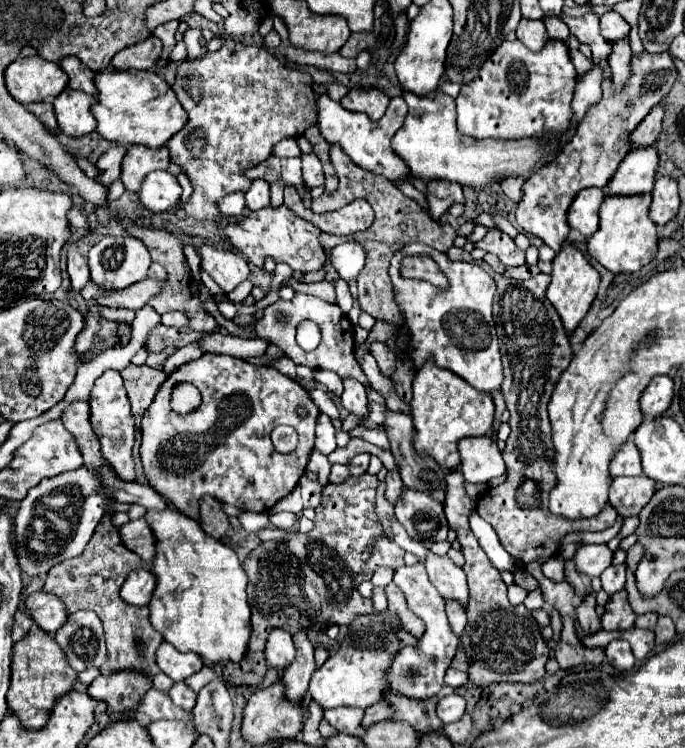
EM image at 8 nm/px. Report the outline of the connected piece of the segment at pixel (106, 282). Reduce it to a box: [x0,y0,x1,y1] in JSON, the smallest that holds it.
[88,235,152,291]

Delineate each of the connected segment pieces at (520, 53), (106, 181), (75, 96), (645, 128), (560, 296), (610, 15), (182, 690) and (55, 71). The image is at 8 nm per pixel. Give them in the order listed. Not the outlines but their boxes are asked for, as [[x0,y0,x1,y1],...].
[[458,39,576,139],[96,145,126,185],[54,87,96,137],[630,107,664,149],[546,243,600,335],[600,11,628,41],[170,683,196,711],[4,55,68,105]]

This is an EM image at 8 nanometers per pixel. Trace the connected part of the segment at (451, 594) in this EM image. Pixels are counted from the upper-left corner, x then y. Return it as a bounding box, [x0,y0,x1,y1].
[426,553,468,605]

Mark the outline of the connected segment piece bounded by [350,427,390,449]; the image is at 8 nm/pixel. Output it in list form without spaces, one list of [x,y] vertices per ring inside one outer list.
[[[354,427],[354,429],[350,431],[350,437],[360,437],[360,439],[364,439],[364,441],[372,443],[372,445],[378,445],[380,449],[390,449],[388,437],[386,437],[386,433],[382,433],[382,431],[360,431],[358,427]]]

